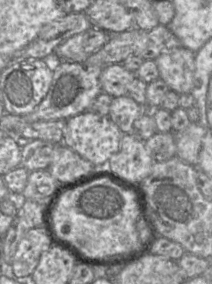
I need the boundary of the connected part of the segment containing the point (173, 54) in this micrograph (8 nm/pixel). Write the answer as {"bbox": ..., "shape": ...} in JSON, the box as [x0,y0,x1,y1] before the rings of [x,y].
{"bbox":[155,46,195,94],"shape":[[[184,46],[163,51],[155,59],[159,78],[179,94],[191,93],[194,87],[195,55]]]}

